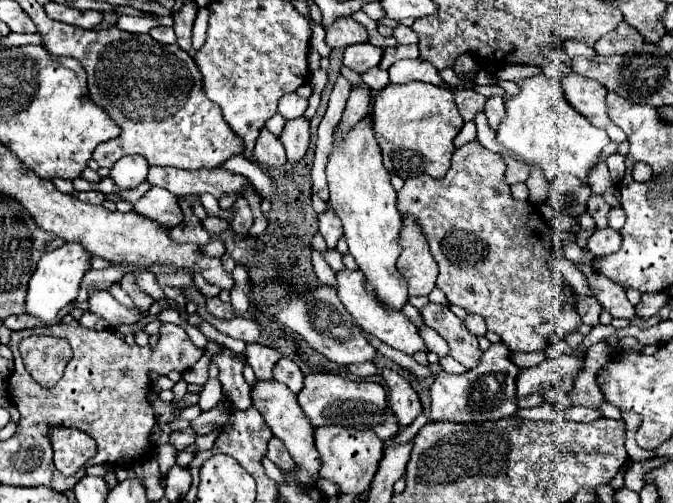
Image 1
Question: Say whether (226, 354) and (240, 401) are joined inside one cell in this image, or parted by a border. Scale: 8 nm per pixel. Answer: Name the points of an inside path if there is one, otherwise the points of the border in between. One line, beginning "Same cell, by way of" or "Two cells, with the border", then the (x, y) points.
Same cell, by way of (232, 390)

